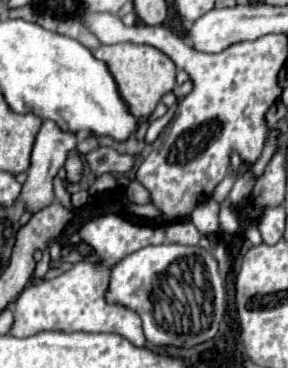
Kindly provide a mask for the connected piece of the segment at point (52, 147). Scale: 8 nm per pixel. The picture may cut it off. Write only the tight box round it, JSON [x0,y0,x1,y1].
[21,120,77,212]

